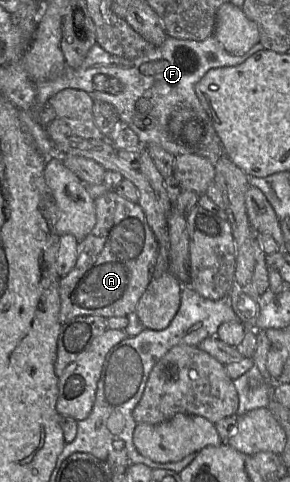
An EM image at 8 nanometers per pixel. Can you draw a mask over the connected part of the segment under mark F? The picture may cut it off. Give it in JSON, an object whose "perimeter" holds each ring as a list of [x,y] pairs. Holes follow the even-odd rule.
{"perimeter":[[[167,36],[162,45],[151,49],[146,54],[128,59],[110,54],[98,43],[95,43],[88,51],[80,67],[66,66],[64,72],[56,79],[35,82],[36,97],[34,106],[30,111],[20,110],[19,119],[24,129],[31,135],[36,148],[44,157],[58,155],[46,129],[37,121],[38,113],[43,109],[44,104],[59,91],[67,88],[79,89],[89,93],[93,100],[107,102],[114,106],[118,112],[119,120],[127,123],[137,134],[140,148],[147,150],[148,145],[156,144],[174,157],[187,154],[189,153],[187,148],[174,141],[169,134],[168,123],[172,110],[178,105],[189,105],[194,110],[203,112],[203,107],[195,93],[196,83],[210,69],[239,65],[262,49],[264,47],[258,43],[242,55],[232,55],[222,47],[214,36],[210,36],[203,41]],[[96,74],[117,78],[122,84],[122,91],[118,94],[95,91],[93,77]],[[141,97],[148,98],[150,104],[148,110],[139,112],[136,103]]]}

